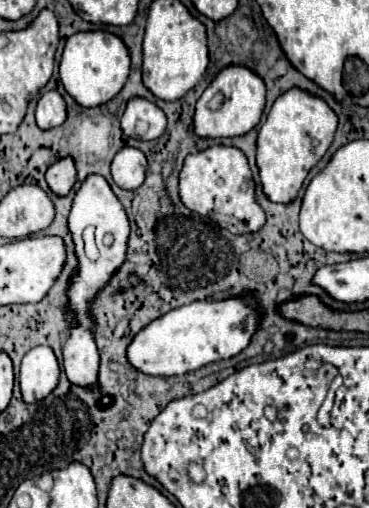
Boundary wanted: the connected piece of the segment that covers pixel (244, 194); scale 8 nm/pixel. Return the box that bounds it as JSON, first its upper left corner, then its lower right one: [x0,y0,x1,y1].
[180,144,266,234]

